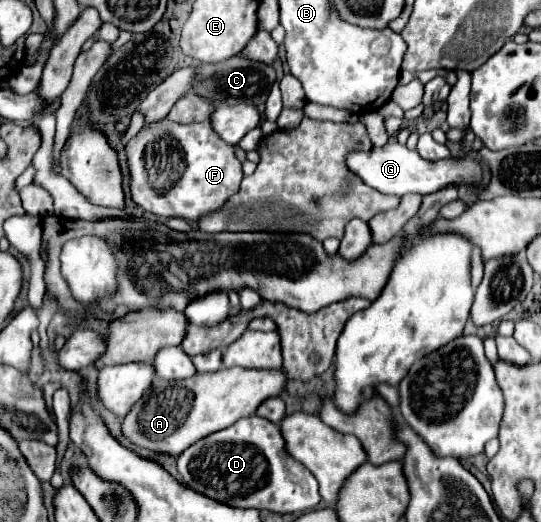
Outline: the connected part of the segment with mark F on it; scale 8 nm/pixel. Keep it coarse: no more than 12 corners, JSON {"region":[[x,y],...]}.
{"region":[[209,122],[145,126],[131,200],[199,222],[237,192],[235,146]]}

